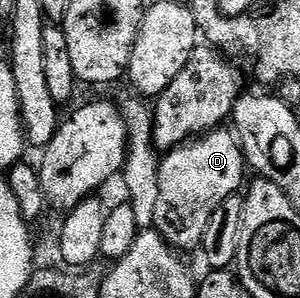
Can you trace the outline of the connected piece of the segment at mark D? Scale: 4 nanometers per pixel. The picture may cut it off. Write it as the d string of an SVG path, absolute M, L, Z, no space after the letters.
M221 128L212 131L209 134L205 134L203 138L195 139L189 142L187 145L181 146L180 148L171 151L168 155L165 155L161 159L158 176L158 208L154 208L154 220L152 221L152 226L178 252L185 252L184 250L192 250L195 248L195 246L197 249L197 247L203 243L204 237L206 236L206 230L210 228L210 222L218 207L225 200L227 200L227 198L233 197L233 195L237 193L236 189L238 189L240 185L242 185L241 187L245 185L244 174L245 172L248 172L248 165L247 162L244 161L244 151L240 147L239 139L236 138L236 136L231 131L226 131L227 129Z

